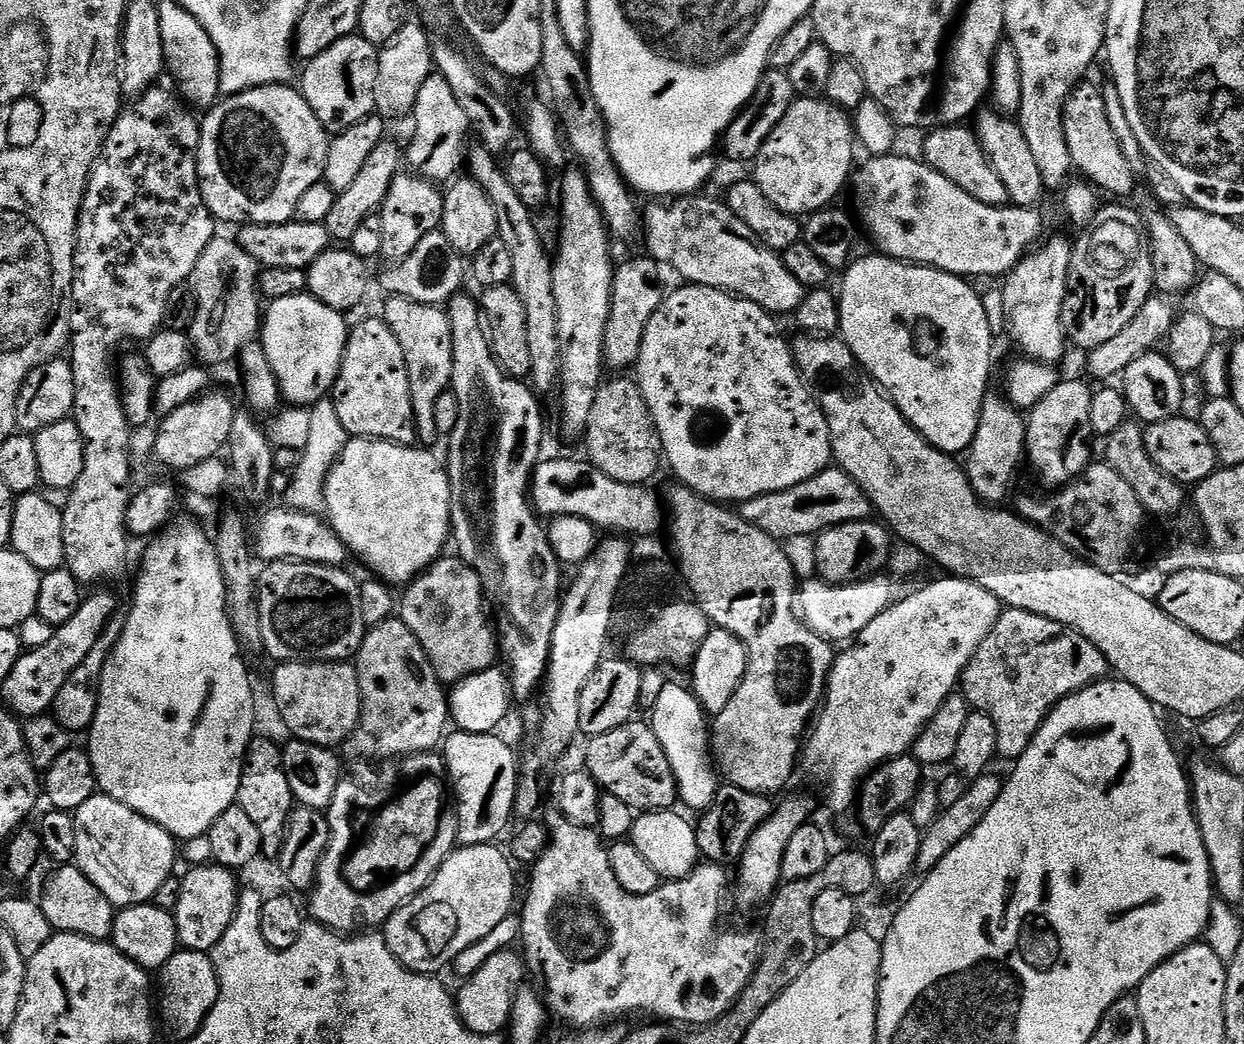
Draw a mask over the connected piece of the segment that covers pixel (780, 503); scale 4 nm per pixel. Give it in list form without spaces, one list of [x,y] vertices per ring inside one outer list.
[[[838,466],[824,468],[814,474],[814,478],[798,482],[798,486],[743,501],[738,508],[738,515],[743,520],[758,526],[758,530],[781,542],[799,535],[815,537],[827,528],[869,519],[873,512],[872,501],[868,499],[868,495],[860,489],[858,482],[854,482],[854,478],[850,478],[850,474],[846,474]]]

